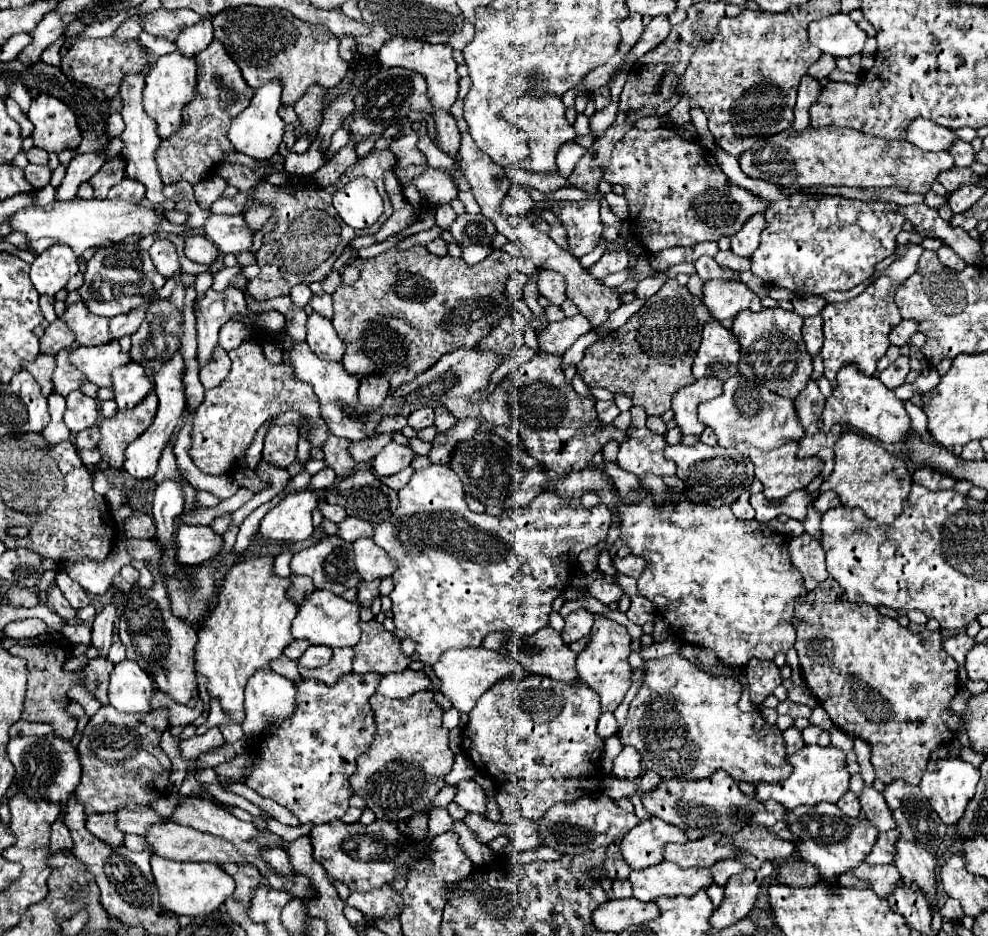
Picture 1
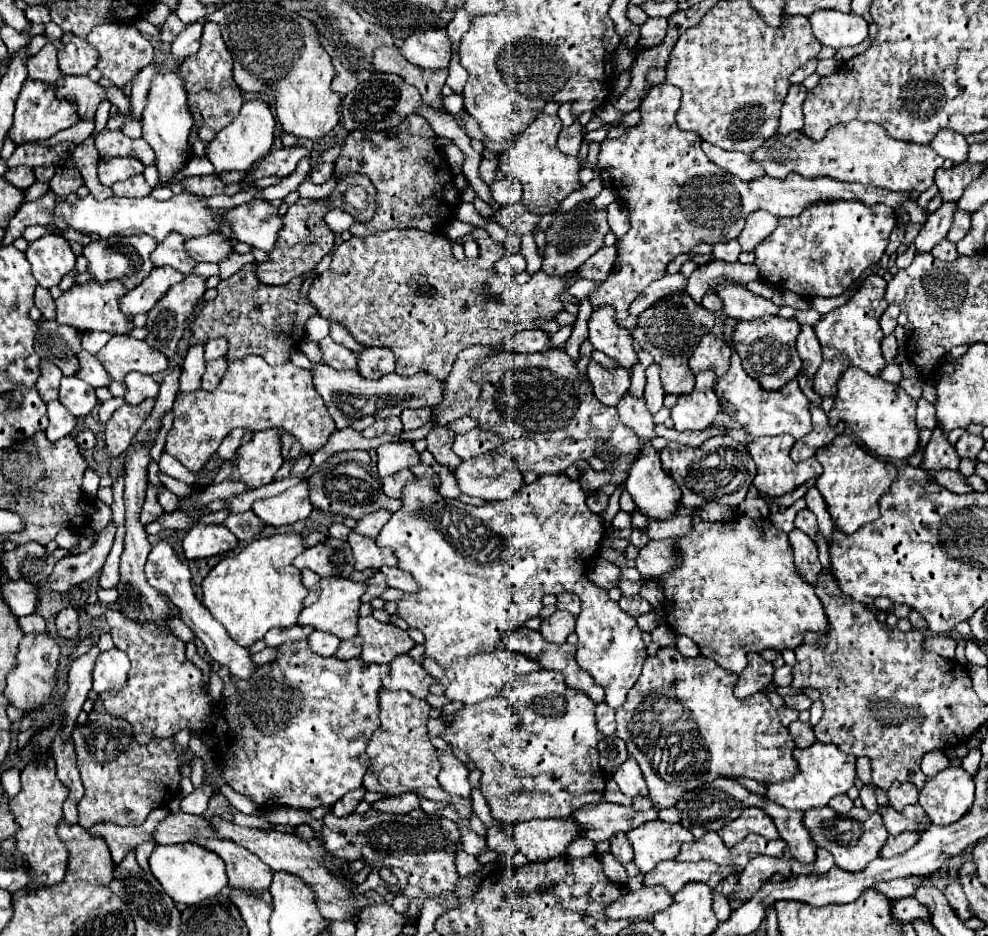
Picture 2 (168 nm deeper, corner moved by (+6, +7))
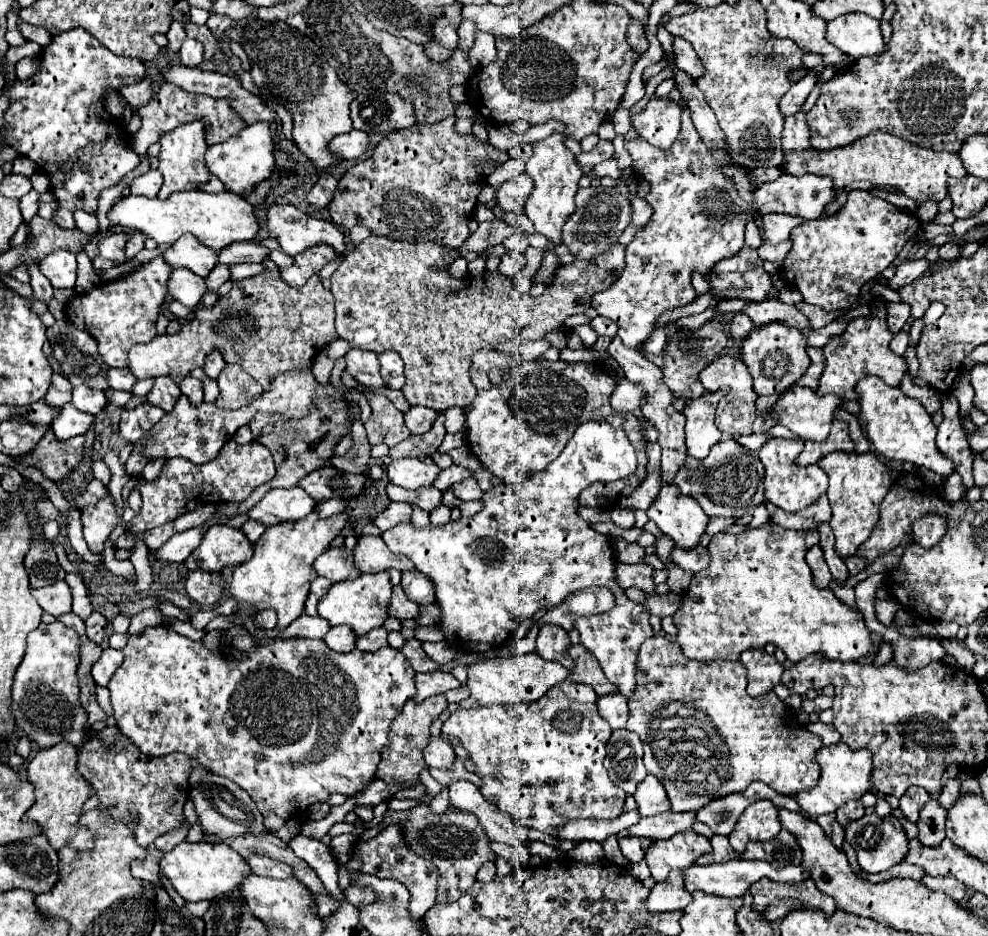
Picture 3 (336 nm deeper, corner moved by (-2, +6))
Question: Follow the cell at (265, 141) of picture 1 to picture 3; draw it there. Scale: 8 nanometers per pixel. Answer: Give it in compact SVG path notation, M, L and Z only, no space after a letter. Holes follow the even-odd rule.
M255 123L233 135L231 139L211 145L205 153L207 159L207 169L211 175L215 175L229 193L235 195L245 195L251 193L261 181L269 179L275 169L275 159L273 159L273 139L269 131L269 123Z

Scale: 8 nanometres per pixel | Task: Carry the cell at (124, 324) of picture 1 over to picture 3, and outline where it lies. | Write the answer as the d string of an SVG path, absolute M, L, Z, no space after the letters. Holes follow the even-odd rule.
M173 269L167 285L169 293L189 309L197 307L201 297L207 293L205 279L187 269Z

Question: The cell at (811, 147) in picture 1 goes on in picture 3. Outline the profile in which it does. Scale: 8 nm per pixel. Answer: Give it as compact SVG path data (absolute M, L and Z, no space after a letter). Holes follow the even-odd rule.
M875 131L865 139L855 141L849 147L839 147L833 151L791 151L783 159L783 171L791 175L829 175L835 183L835 191L855 183L855 181L871 181L873 185L891 185L911 197L913 201L941 201L947 195L947 179L949 177L965 177L967 171L957 153L941 153L933 149L923 149L915 143L899 139L895 135Z

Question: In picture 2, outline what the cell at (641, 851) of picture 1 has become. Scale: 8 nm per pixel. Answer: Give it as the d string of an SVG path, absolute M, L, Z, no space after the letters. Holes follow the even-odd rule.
M655 820L645 822L645 826L639 826L639 830L629 830L627 840L631 842L635 854L635 866L645 874L653 870L659 862L675 858L679 854L679 846L695 838L681 824Z

